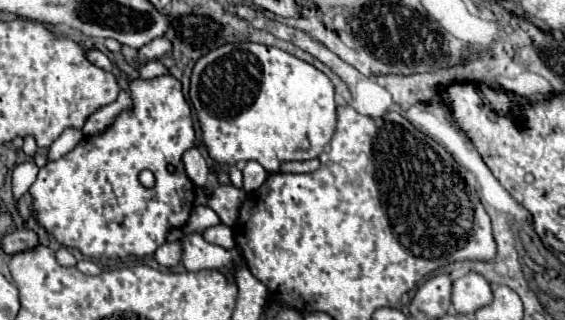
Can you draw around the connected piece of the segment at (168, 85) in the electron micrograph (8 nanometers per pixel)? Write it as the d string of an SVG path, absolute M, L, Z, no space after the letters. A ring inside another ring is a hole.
M162 75L150 81L138 79L130 83L128 91L134 101L130 111L120 113L114 125L104 133L84 137L70 153L58 161L48 161L30 187L30 195L34 197L32 211L36 211L38 223L50 235L54 235L58 243L70 249L78 249L84 257L90 259L152 255L166 241L166 233L170 229L182 227L188 221L196 199L194 183L186 177L182 167L182 153L194 145L194 127L190 105L182 95L180 81L170 75ZM168 165L172 165L174 171L168 171ZM142 169L150 169L154 173L156 185L152 189L140 185L138 173Z

